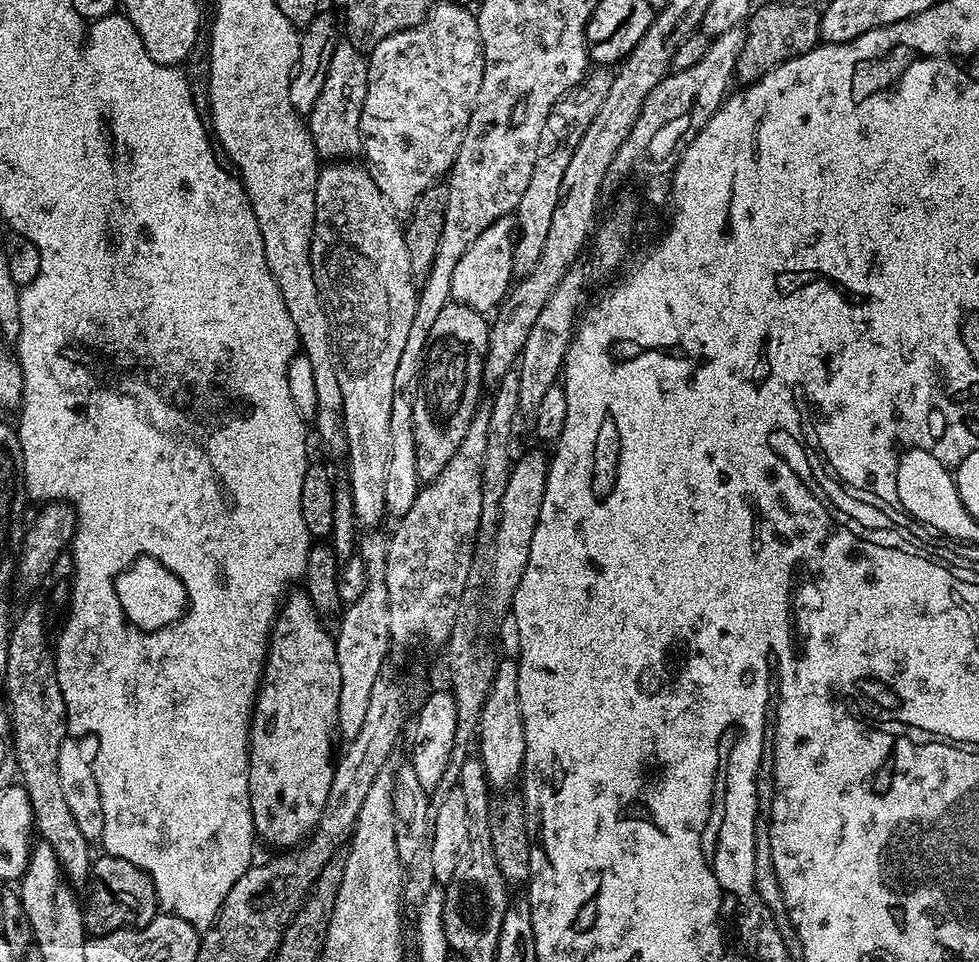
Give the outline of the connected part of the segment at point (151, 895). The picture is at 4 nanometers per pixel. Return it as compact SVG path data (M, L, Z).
M100 854L92 861L90 883L87 885L88 904L83 905L84 927L89 933L113 932L119 928L131 928L148 924L158 914L156 887L150 877L134 862Z

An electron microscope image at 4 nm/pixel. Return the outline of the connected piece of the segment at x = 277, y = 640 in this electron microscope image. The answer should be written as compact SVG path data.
M303 590L294 592L281 603L276 623L272 625L268 657L264 659L264 676L256 692L252 730L248 733L248 792L252 825L256 828L257 837L273 844L276 850L297 847L311 836L318 818L322 818L326 794L330 794L334 767L332 735L335 737L338 732L338 690L342 690L342 670L338 670L333 633L314 610L308 593Z

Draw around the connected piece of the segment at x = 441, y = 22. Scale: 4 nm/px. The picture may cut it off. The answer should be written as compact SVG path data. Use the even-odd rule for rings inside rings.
M437 3L436 7L428 13L427 18L418 26L407 28L401 32L390 34L378 42L370 50L367 57L368 62L368 85L366 86L366 102L362 106L362 118L360 119L360 143L362 145L362 156L366 161L366 167L370 178L374 178L374 186L382 190L382 194L387 198L389 204L396 209L397 213L407 214L412 211L416 204L416 199L430 186L441 183L452 170L452 163L456 161L458 150L462 146L462 138L468 129L472 105L478 98L478 90L482 86L482 74L484 73L484 47L480 44L480 31L476 25L475 15L464 8L459 8L456 4Z

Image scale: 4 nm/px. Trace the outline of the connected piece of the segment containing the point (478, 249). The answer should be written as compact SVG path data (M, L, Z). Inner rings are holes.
M507 219L494 222L470 242L466 254L458 258L458 266L454 266L454 278L450 278L452 300L458 304L465 304L485 314L503 302L508 295L509 288L514 284L512 271L512 245L514 243L514 228Z

